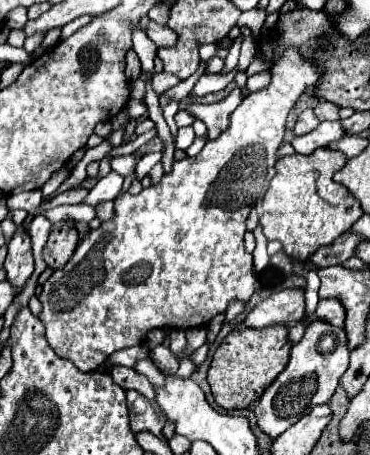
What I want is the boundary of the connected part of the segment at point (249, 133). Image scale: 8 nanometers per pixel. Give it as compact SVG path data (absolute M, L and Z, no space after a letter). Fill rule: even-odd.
M288 47L282 51L282 55L274 61L274 65L270 67L270 83L260 89L250 93L238 107L236 111L230 115L230 127L216 139L216 141L208 141L204 145L204 149L200 151L198 157L192 159L184 159L184 161L176 161L172 167L172 173L164 175L160 179L160 183L156 187L146 187L142 189L140 195L130 195L124 193L120 197L114 199L114 207L116 207L116 217L108 223L102 223L96 231L90 231L90 235L78 245L78 249L74 251L72 259L62 267L56 269L50 279L42 285L42 293L40 293L40 303L42 303L42 311L40 311L40 319L46 325L46 339L50 343L50 347L54 349L56 355L60 357L68 357L80 371L94 371L98 365L102 365L114 351L124 349L124 347L132 347L138 345L146 339L146 335L152 329L192 329L192 327L202 327L206 323L212 321L212 317L216 317L218 313L224 313L228 303L234 299L240 301L248 301L256 289L256 273L252 269L252 255L246 253L244 249L244 233L246 233L246 217L250 215L252 207L262 201L270 179L274 177L274 163L276 163L276 151L282 145L284 139L284 127L286 127L286 117L290 113L290 109L294 107L294 103L298 101L298 97L308 89L314 87L316 83L322 81L322 73L320 69L316 69L318 65L312 63L308 57L302 55L302 51L298 47Z

